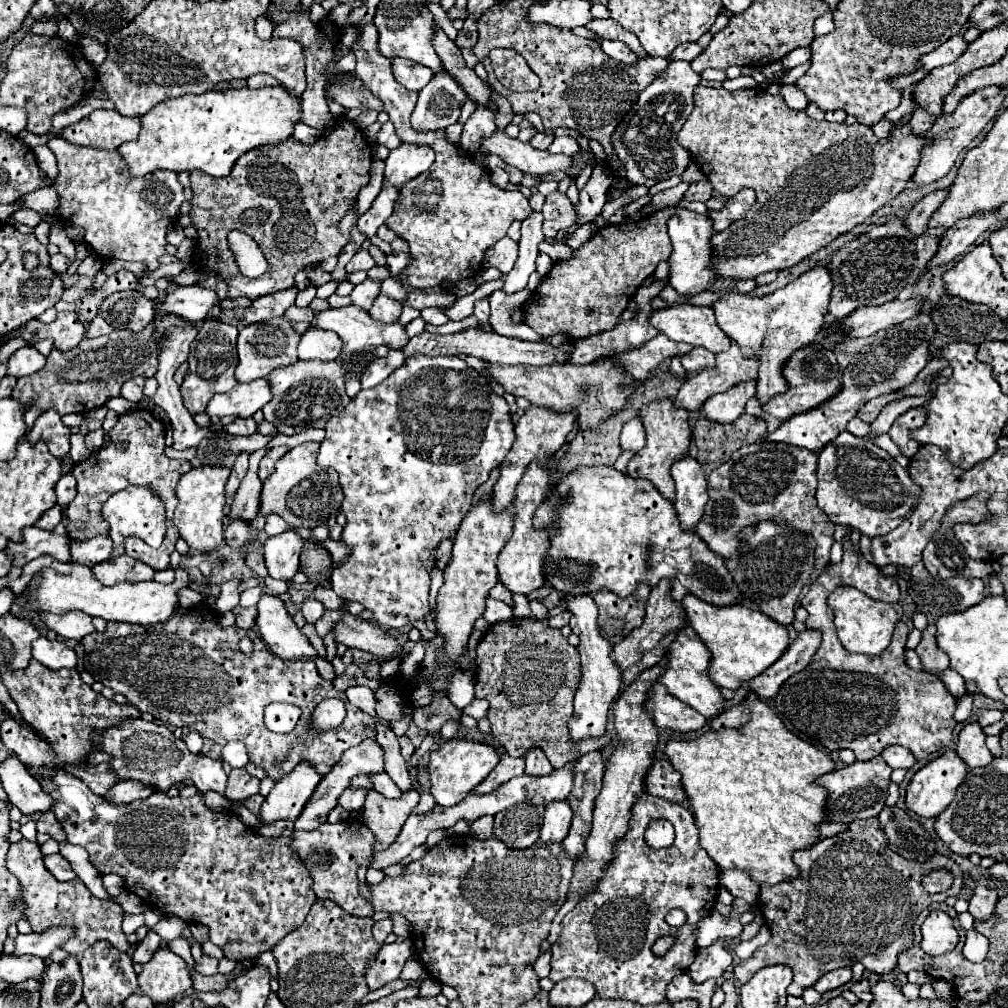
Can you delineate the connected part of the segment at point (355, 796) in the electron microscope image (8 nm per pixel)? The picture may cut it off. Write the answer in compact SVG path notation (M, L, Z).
M348 787L342 795L340 795L340 805L348 811L360 811L364 807L364 799L366 799L366 787Z

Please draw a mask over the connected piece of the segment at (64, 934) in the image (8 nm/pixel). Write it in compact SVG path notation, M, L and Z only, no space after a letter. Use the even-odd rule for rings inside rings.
M52 927L50 931L44 931L42 935L18 935L14 939L14 953L12 955L36 955L42 959L48 959L48 955L58 949L66 939L74 935L74 929L70 927Z

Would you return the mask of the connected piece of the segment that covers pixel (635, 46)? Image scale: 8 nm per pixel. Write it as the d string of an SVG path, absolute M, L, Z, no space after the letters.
M594 19L590 25L586 25L590 31L594 31L600 39L618 39L622 43L626 43L638 57L646 57L646 51L642 51L642 45L638 43L636 35L618 27L618 23L614 23L614 19Z

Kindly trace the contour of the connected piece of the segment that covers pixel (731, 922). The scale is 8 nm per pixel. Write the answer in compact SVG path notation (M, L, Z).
M712 911L708 917L704 917L698 927L694 929L696 935L696 947L704 949L716 939L732 939L742 933L742 923L736 917L724 917L718 911Z

